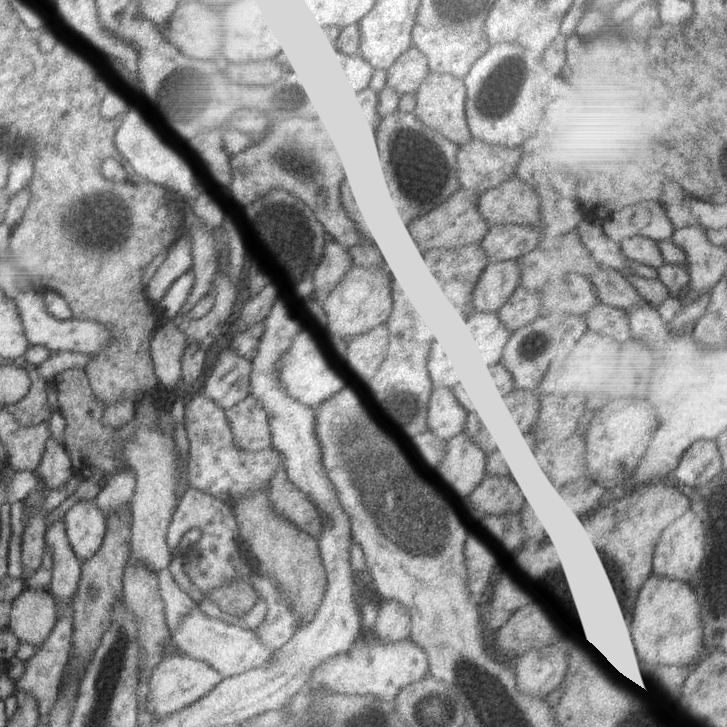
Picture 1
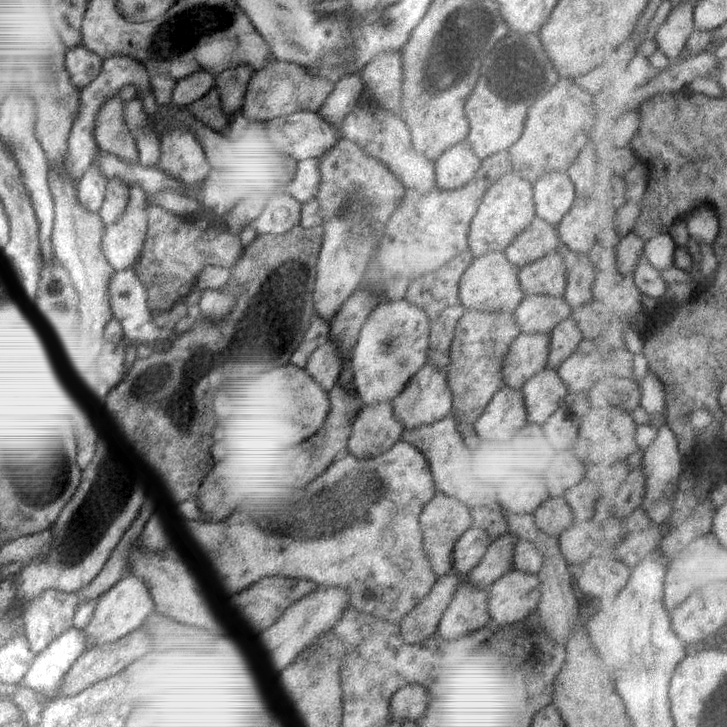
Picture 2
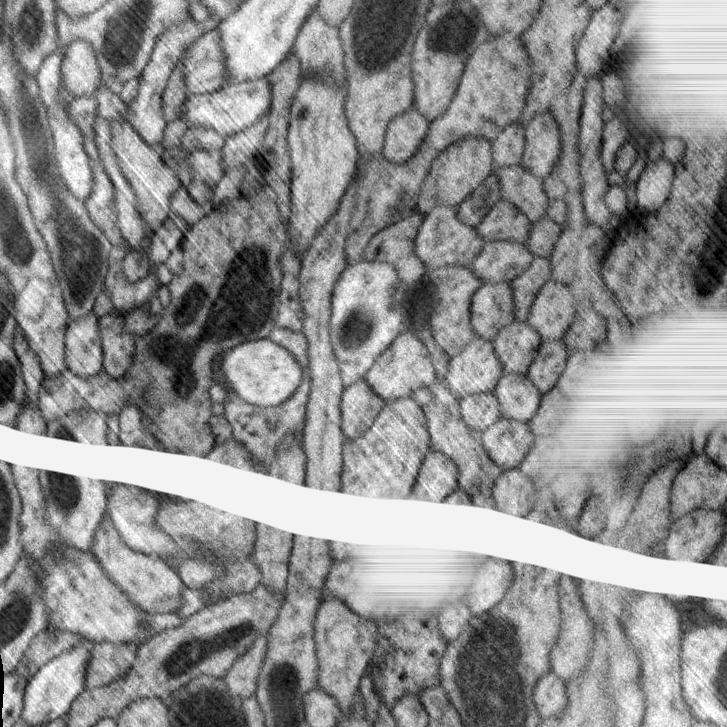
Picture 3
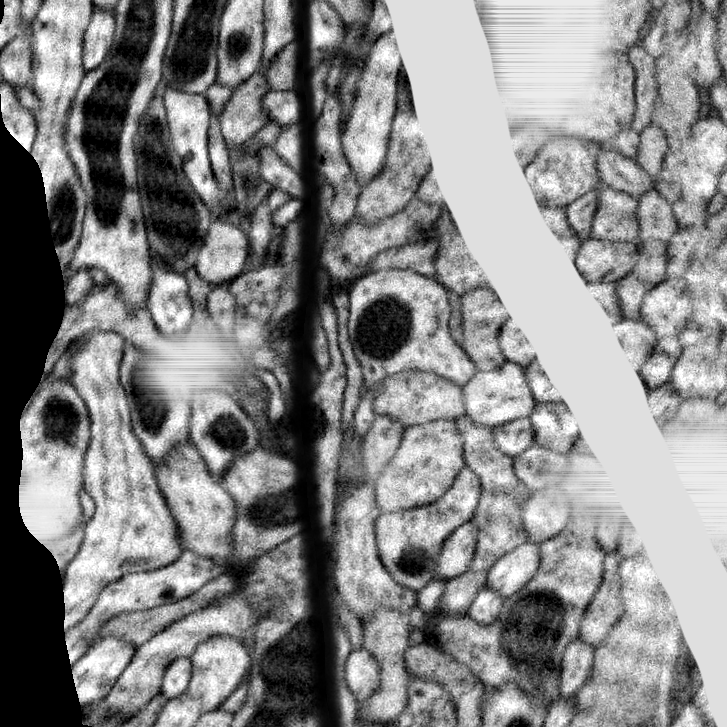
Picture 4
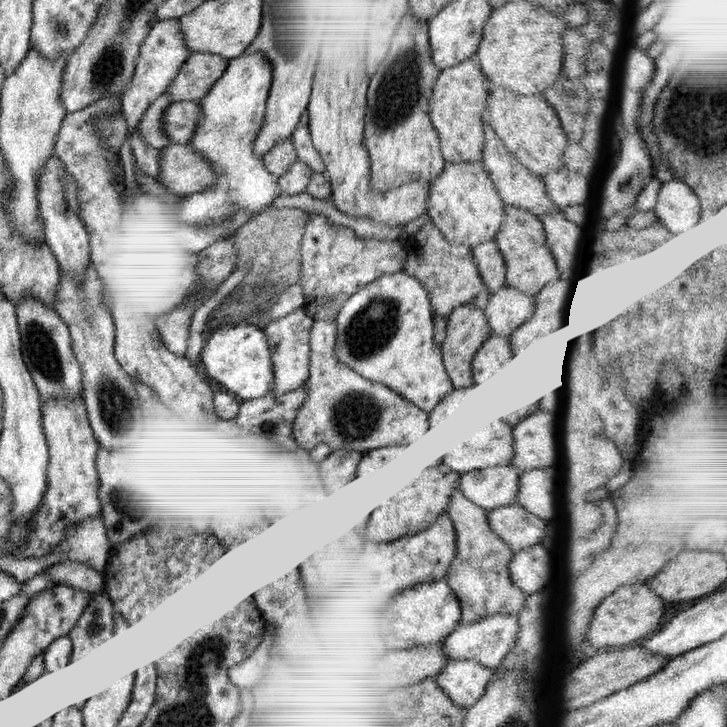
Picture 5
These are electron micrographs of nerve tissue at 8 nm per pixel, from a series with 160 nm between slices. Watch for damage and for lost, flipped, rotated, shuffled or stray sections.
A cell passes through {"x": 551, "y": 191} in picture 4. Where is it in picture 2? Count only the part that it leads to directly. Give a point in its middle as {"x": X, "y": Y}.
{"x": 508, "y": 208}

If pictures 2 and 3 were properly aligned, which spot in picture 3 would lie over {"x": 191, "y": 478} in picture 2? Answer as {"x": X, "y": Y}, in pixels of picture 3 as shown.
{"x": 204, "y": 442}

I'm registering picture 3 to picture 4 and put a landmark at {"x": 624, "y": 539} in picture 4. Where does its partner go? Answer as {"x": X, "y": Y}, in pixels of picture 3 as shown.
{"x": 579, "y": 522}

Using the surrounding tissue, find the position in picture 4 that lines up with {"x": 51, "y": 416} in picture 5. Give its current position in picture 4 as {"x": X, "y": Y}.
{"x": 141, "y": 426}

